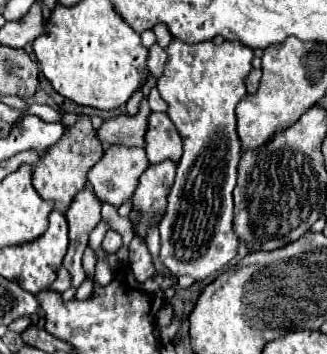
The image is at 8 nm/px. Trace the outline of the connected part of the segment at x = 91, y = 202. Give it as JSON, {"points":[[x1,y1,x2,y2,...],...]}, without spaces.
{"points":[[89,185,75,195,71,205,65,209,65,217,69,225,69,249,63,265,71,273,71,287,77,289,85,281,85,271,81,265,83,249,87,247,89,233,101,221,101,201]]}

